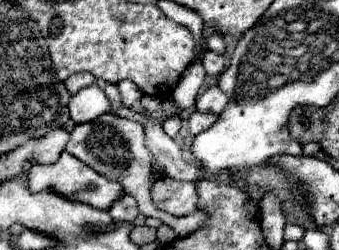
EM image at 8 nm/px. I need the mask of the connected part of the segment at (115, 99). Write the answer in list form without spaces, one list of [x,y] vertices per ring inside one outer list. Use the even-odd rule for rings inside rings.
[[[97,80],[95,84],[107,94],[109,104],[111,104],[111,110],[119,110],[119,108],[123,106],[123,102],[121,102],[121,94],[119,94],[119,90],[117,90],[115,84],[109,84],[109,82],[103,82],[103,80]]]

